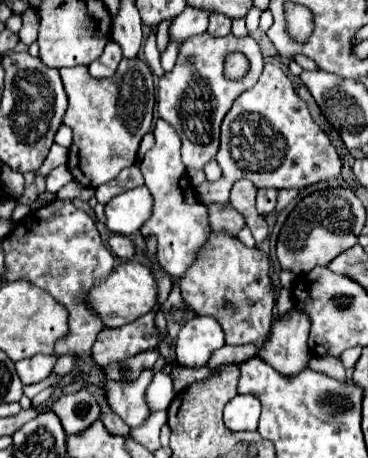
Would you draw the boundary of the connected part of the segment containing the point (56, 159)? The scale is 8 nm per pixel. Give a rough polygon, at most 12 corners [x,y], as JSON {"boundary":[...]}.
{"boundary":[[54,143],[38,175],[66,163],[66,149]]}

